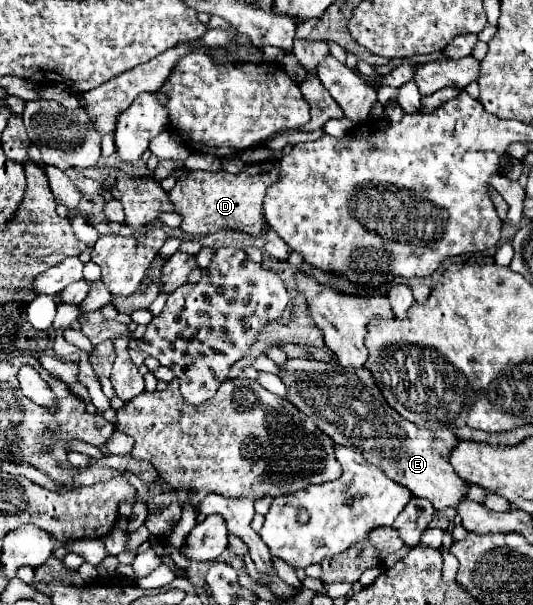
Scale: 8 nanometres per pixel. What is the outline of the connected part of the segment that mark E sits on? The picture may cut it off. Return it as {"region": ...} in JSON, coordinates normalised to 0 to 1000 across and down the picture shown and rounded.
{"region":[[[538,593],[523,626],[538,640],[538,663],[572,683],[625,732],[670,742],[685,762],[719,775],[730,792],[764,805],[779,821],[805,825],[816,841],[839,841],[872,825],[872,795],[846,775],[839,755],[857,736],[846,709],[790,709],[741,683],[719,660],[689,610],[644,610],[632,597]]]}

